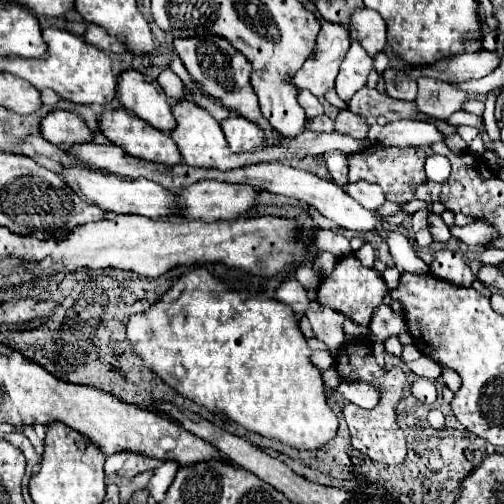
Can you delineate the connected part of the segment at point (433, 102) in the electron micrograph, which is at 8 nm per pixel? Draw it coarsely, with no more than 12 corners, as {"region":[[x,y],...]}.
{"region":[[417,80],[415,105],[421,113],[445,119],[467,97],[451,83]]}

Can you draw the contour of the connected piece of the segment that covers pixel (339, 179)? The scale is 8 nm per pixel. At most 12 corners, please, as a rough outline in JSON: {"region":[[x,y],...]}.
{"region":[[343,151],[323,155],[337,185],[347,185],[347,155]]}

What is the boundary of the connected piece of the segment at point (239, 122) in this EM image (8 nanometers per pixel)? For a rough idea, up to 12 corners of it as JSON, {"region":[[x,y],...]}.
{"region":[[227,117],[221,129],[231,151],[263,147],[263,131],[243,119]]}

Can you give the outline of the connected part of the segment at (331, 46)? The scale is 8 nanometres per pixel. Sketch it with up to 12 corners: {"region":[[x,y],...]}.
{"region":[[321,21],[315,51],[293,83],[315,97],[333,89],[349,31]]}

